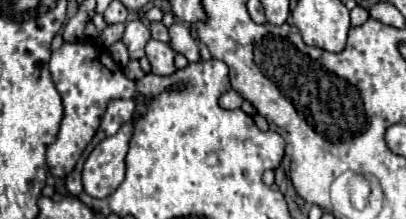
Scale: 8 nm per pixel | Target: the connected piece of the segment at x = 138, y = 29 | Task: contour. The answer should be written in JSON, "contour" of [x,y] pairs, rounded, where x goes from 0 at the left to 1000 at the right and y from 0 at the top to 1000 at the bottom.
{"contour":[[[330,91],[330,100],[315,100],[310,110],[310,146],[300,164],[300,192],[315,210],[315,237],[320,237],[320,265],[350,265],[360,237],[360,201],[369,183],[369,137],[365,119],[350,100],[350,91]]]}

